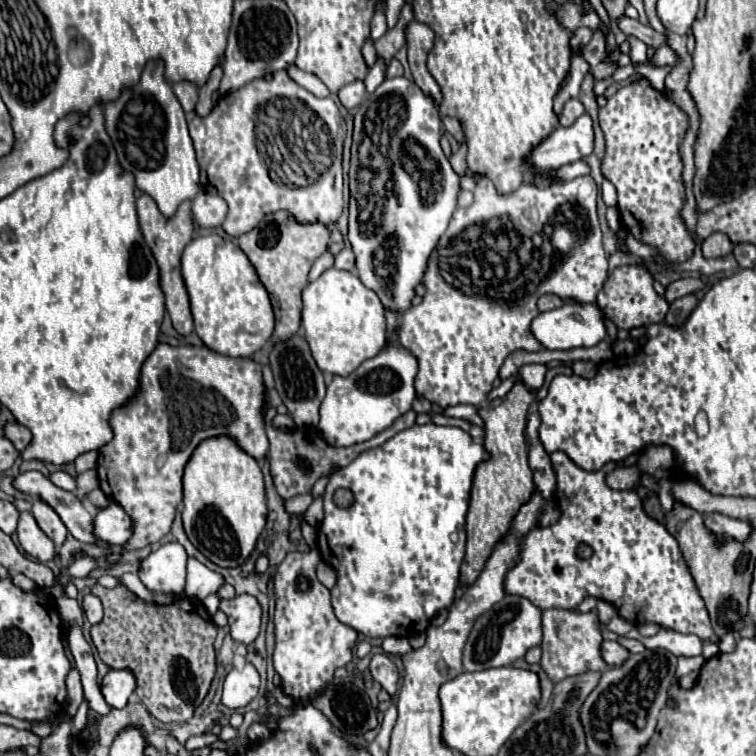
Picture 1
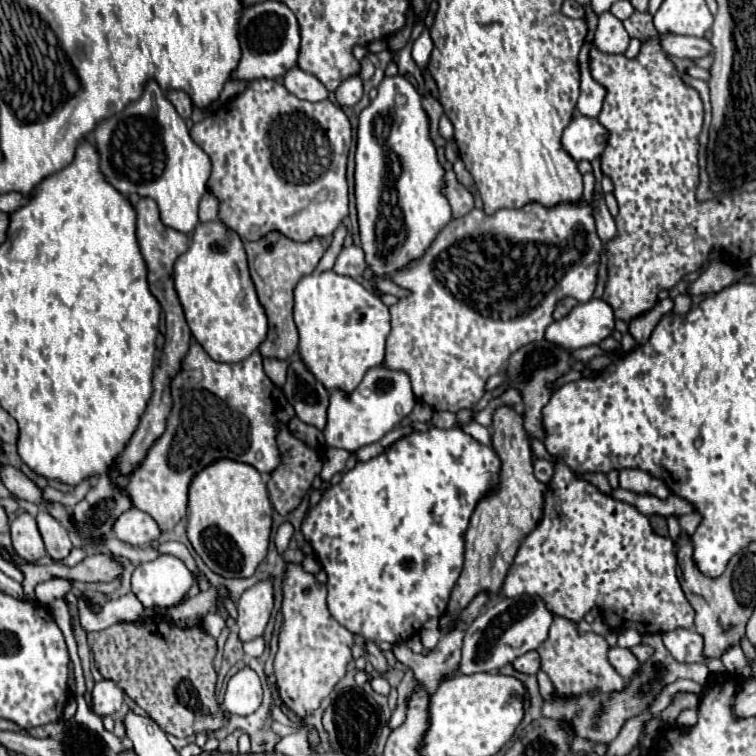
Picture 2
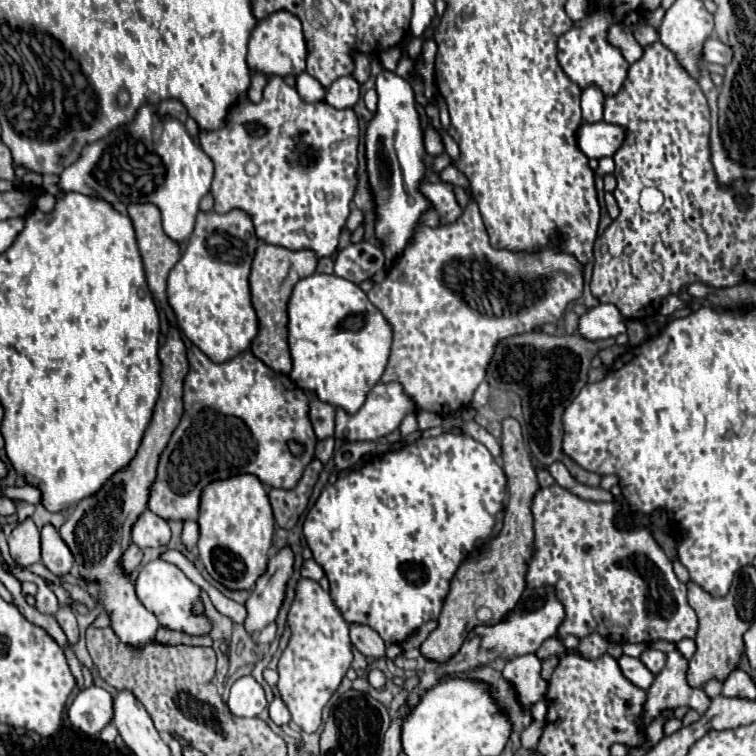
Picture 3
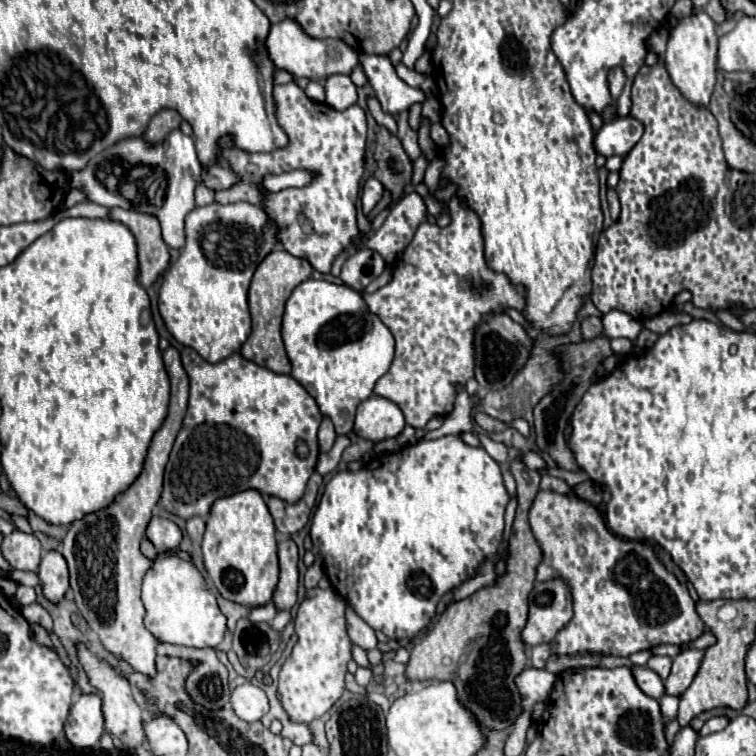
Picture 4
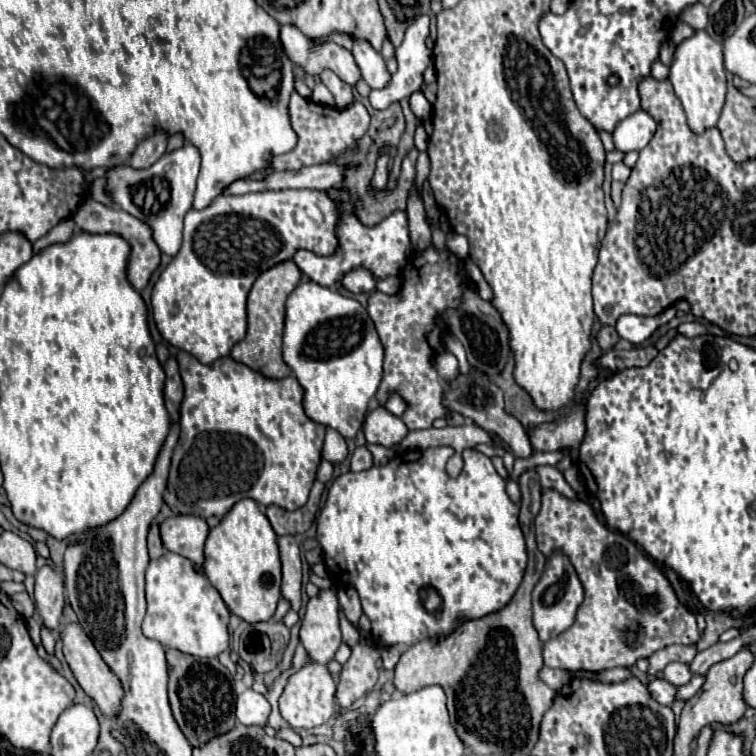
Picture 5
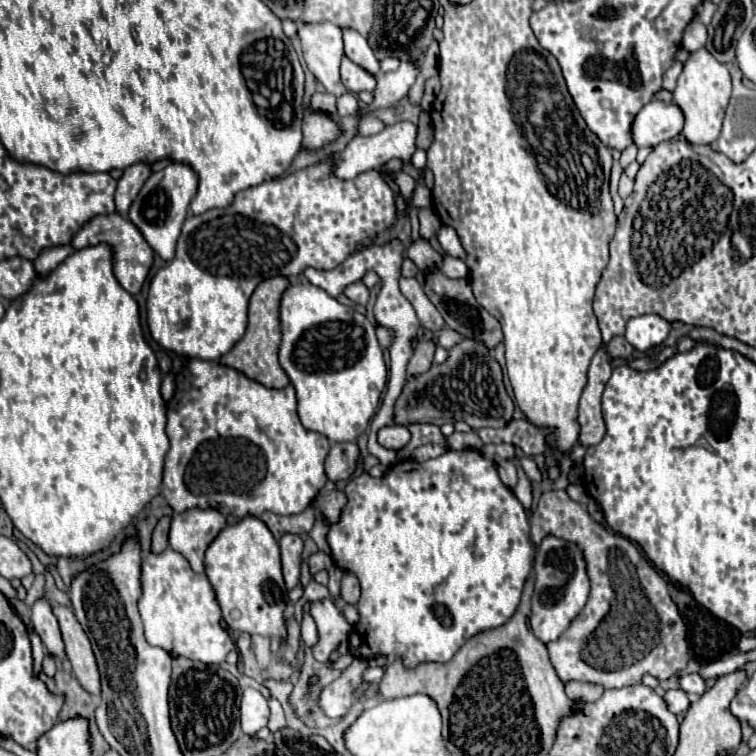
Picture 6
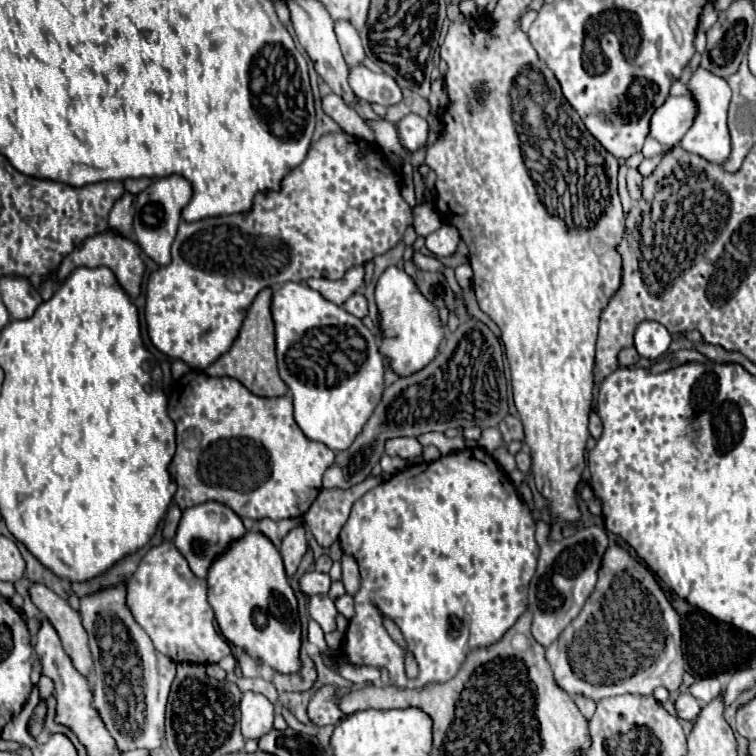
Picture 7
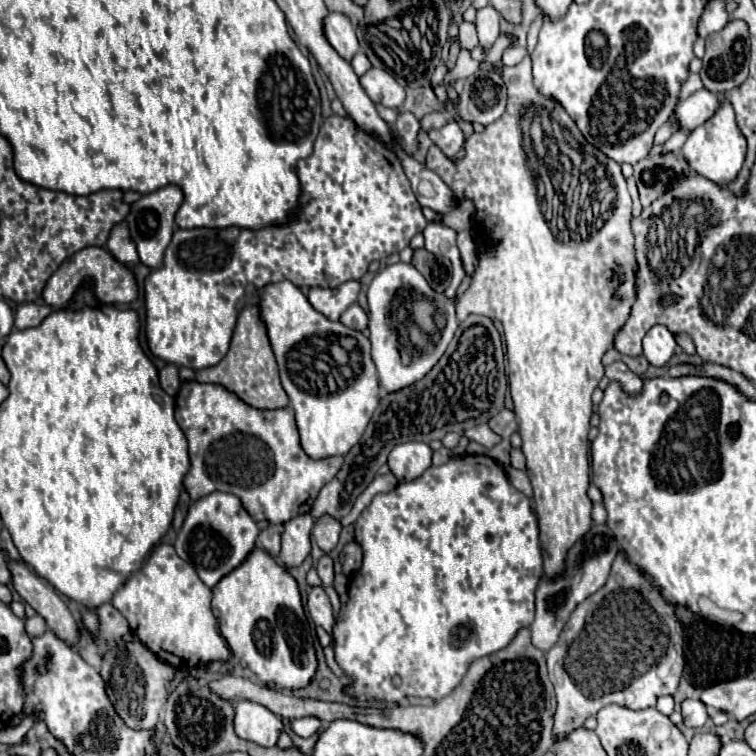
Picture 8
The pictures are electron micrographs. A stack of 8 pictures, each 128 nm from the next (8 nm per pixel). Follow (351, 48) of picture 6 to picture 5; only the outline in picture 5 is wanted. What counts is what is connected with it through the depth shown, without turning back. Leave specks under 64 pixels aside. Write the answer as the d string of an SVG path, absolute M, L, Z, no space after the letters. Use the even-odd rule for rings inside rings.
M354 38L354 46L352 46L352 54L354 60L362 72L364 82L370 88L384 88L390 80L390 74L386 70L386 62L384 58L372 48L372 44L368 44L366 40L358 40Z

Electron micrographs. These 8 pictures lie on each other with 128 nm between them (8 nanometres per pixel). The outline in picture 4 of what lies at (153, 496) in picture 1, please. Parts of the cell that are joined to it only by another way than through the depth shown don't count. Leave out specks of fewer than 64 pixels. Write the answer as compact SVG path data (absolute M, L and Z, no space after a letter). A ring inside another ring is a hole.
M184 348L180 352L184 370L190 378L190 400L188 412L174 442L166 474L164 474L164 494L160 498L162 506L188 520L192 516L208 518L212 504L218 498L232 496L244 490L258 490L260 494L280 496L280 500L288 500L288 504L296 504L300 496L304 496L304 488L318 462L318 426L322 422L322 414L318 404L306 392L306 388L296 382L288 374L276 374L268 368L262 368L240 354L232 354L218 364L210 364L200 358L192 348ZM298 440L304 440L308 446L308 456L300 458L296 454Z

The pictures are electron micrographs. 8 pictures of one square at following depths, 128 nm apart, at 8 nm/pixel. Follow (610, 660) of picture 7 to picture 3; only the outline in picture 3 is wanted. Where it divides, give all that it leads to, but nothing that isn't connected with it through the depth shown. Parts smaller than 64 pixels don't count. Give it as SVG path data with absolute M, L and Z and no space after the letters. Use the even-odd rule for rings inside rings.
M552 484L550 488L544 488L544 490L538 490L536 496L534 496L534 502L532 502L532 516L534 516L534 546L536 546L536 552L532 556L532 560L528 562L528 574L526 574L526 582L530 588L538 588L538 586L552 586L558 594L558 600L564 604L564 610L566 610L566 618L564 622L560 624L558 628L558 636L576 636L576 638L586 638L588 634L600 634L602 638L606 638L608 642L612 644L652 644L656 640L666 640L666 642L680 642L684 638L696 638L696 632L698 632L698 618L696 618L696 612L690 608L688 600L686 600L686 584L682 584L674 570L672 570L672 562L666 558L666 554L662 552L662 548L656 544L656 540L652 538L650 530L646 528L636 528L636 526L622 526L622 520L618 518L620 516L620 506L616 502L588 502L588 500L582 500L578 498L576 494L560 488L558 484Z

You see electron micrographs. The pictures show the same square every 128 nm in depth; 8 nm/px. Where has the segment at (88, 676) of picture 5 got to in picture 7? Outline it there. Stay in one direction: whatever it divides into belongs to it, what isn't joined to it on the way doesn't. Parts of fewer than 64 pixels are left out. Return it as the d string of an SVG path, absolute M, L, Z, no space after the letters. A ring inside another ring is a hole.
M34 582L34 584L30 584L28 592L30 592L34 606L58 632L62 646L64 646L66 654L72 658L76 670L82 672L84 676L88 676L92 658L90 658L90 650L88 650L86 630L80 624L80 614L76 610L72 610L66 600L62 600L58 594L54 594L44 584Z

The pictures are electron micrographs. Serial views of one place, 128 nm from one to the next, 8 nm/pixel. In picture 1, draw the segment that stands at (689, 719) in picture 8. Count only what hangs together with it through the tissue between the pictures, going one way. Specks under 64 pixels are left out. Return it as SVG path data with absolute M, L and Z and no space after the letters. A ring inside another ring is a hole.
M602 642L602 658L608 666L618 668L620 664L624 664L624 660L628 660L628 656L630 656L630 652L624 646L620 646L618 642Z

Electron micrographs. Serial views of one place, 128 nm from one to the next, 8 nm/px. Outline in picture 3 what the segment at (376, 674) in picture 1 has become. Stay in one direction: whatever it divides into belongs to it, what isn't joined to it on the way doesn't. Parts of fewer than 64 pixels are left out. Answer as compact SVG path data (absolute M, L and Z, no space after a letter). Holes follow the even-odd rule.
M350 624L350 640L352 644L368 658L382 658L384 656L384 640L366 624Z

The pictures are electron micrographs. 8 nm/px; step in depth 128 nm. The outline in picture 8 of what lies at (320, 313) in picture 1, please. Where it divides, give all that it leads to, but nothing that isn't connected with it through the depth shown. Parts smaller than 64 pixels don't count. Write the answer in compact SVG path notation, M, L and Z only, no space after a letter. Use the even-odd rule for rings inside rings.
M288 280L264 286L258 298L258 308L280 368L282 386L290 398L290 406L296 412L296 424L304 452L312 460L326 460L332 456L348 454L364 434L364 428L380 404L380 386L376 368L370 358L370 340L362 332L354 332L340 322L326 320L310 306L302 290Z

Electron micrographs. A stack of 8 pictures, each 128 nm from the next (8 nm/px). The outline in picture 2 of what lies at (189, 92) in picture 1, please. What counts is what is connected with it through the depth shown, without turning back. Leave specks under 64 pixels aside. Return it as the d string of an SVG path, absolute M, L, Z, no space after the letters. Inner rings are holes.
M170 90L170 92L166 92L166 98L172 102L172 106L176 108L176 112L178 112L184 120L190 118L194 106L192 106L188 94L184 94L184 92L180 92L180 90Z

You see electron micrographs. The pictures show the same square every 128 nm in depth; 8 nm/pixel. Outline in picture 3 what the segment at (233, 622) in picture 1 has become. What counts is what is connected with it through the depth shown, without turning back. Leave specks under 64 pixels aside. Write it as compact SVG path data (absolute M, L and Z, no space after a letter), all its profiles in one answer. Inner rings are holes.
M284 546L270 556L266 574L256 582L246 602L248 618L244 626L250 634L260 632L262 628L266 628L270 622L276 620L278 610L286 596L286 584L294 572L292 566L294 566L294 554L290 546Z

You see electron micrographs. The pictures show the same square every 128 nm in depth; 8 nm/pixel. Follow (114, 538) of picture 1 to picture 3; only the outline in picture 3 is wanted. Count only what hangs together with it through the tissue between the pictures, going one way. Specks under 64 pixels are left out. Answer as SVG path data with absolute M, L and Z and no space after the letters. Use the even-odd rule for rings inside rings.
M146 510L132 528L132 542L140 548L160 548L166 546L172 538L168 522L154 512Z

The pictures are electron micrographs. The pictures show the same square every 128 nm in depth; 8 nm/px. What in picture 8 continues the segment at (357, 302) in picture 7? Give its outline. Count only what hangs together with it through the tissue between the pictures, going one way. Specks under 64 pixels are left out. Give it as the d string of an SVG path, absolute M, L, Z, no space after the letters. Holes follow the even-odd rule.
M352 304L352 306L340 316L340 322L342 322L346 328L356 328L358 332L364 332L366 326L368 326L366 312L364 312L358 304Z

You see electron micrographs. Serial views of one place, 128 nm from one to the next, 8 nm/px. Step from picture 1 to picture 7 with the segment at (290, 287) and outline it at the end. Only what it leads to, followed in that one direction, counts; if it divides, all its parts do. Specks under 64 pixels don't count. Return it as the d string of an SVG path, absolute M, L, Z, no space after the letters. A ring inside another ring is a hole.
M264 288L252 302L252 306L246 312L246 318L242 322L240 334L234 340L232 348L222 354L214 364L206 368L208 376L230 376L236 378L240 384L244 384L252 394L262 396L262 398L278 398L288 392L286 384L278 376L276 368L276 352L274 352L274 324L270 316L270 300L272 300L272 290Z

